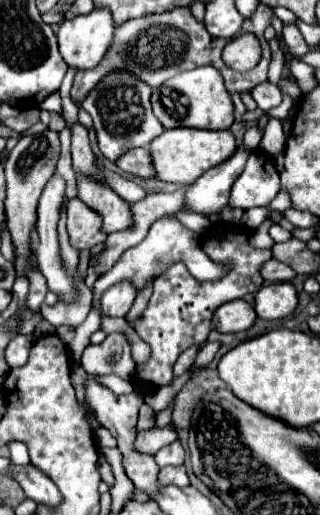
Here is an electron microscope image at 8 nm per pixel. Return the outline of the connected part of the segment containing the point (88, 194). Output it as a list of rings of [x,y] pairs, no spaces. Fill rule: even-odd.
[[[77,175],[77,189],[79,189],[77,197],[89,209],[101,215],[103,219],[101,231],[105,235],[133,227],[133,213],[129,203],[125,203],[113,189],[97,187],[97,183],[89,183],[89,179],[81,179],[81,175]]]

